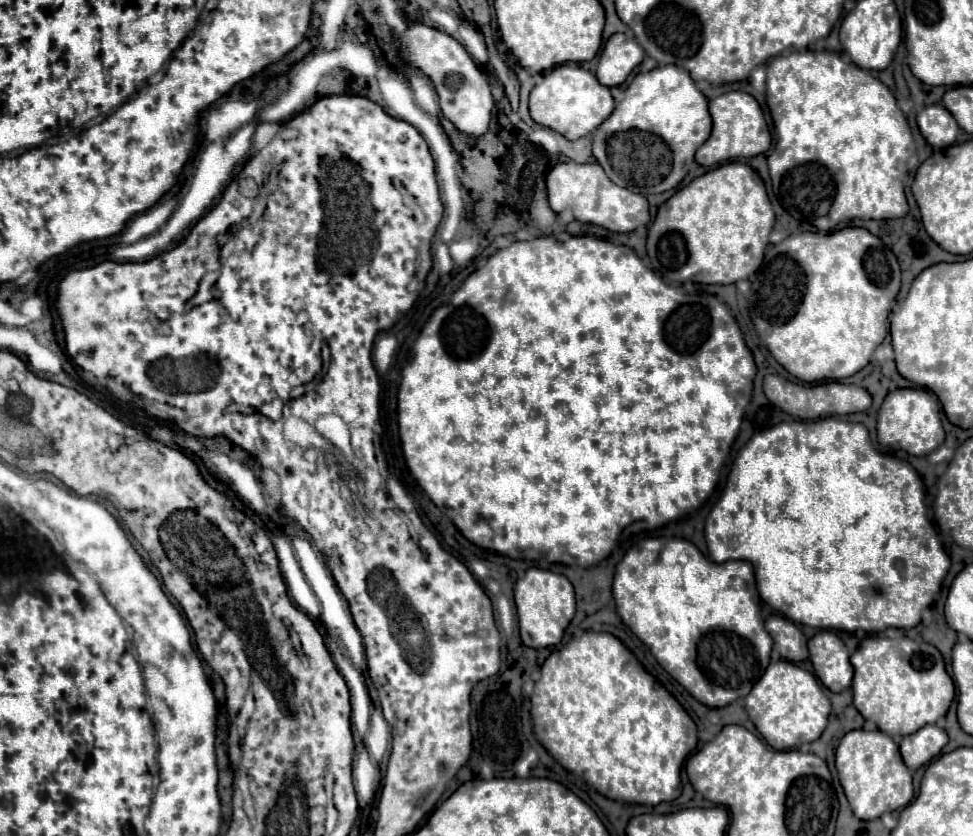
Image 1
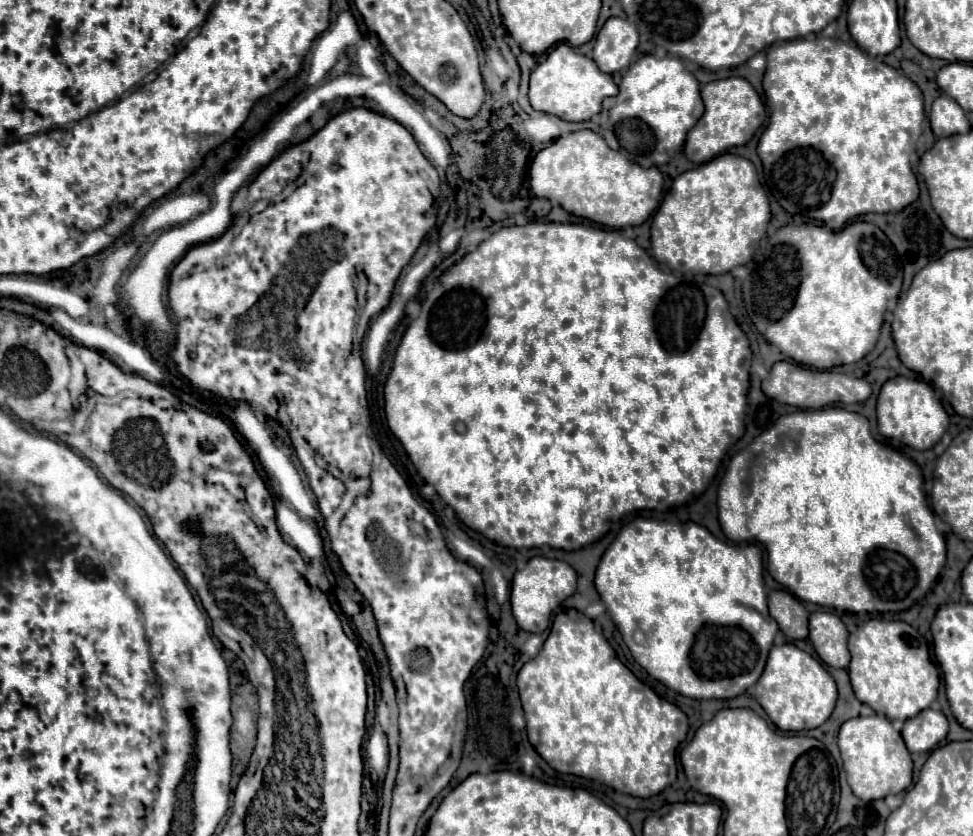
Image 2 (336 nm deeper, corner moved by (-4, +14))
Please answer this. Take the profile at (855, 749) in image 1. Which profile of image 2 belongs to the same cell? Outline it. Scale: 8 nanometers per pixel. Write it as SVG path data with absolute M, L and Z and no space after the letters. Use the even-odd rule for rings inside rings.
M883 715L855 717L839 729L839 751L847 771L847 783L853 793L863 801L883 799L891 793L901 793L911 785L913 761L901 739L901 733L893 729L891 721Z

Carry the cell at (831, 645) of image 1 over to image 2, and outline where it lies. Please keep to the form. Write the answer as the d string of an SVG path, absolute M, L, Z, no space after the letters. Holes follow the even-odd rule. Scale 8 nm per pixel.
M815 611L809 615L809 639L829 667L847 667L849 665L849 649L847 649L847 629L843 621L827 611Z

